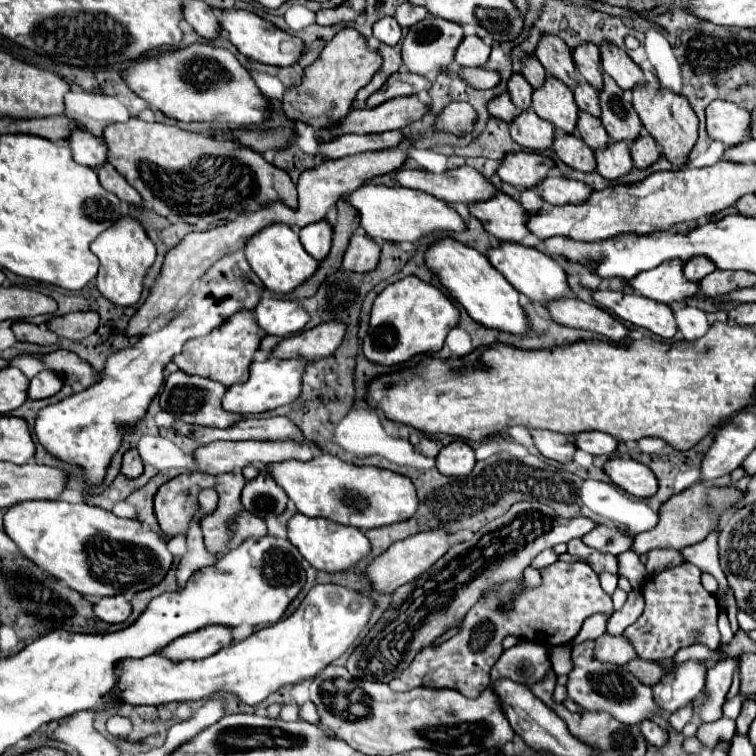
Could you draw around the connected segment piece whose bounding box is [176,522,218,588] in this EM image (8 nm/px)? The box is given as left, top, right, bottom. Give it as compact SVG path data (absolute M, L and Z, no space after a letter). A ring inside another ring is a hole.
M194 522L188 530L188 536L186 536L186 544L188 544L188 550L186 554L180 558L178 566L176 566L176 584L178 588L184 588L184 584L188 582L188 578L208 566L208 564L214 564L218 560L218 556L210 554L206 548L204 548L204 542L202 542L202 532L198 528L198 522Z

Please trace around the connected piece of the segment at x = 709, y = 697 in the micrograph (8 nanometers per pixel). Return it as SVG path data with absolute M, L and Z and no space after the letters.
M738 658L724 660L706 672L704 690L692 702L694 718L700 722L714 722L722 716L722 704L726 700L726 692L730 690L734 670L738 666Z

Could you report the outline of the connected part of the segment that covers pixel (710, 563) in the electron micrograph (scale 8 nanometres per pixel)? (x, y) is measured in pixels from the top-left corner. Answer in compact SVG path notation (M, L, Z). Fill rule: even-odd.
M719 530L711 532L704 542L700 542L696 548L682 550L682 554L688 562L696 564L702 572L712 574L718 580L719 588L727 590L730 586L724 572L722 572L722 568L720 568L718 534Z

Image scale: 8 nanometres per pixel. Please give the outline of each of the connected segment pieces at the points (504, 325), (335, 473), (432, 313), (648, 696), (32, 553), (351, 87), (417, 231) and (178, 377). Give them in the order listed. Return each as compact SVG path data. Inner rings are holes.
M452 238L440 240L426 250L426 264L434 270L440 282L448 288L450 296L456 298L472 320L486 328L524 336L530 330L530 320L518 302L518 292L512 284L490 264L490 260L470 246L464 246Z
M320 452L308 462L286 460L276 464L260 464L256 468L270 474L276 484L284 488L300 514L322 516L344 526L354 526L362 532L404 522L412 518L420 506L416 486L410 482L410 478L378 466L356 466L328 452Z
M406 276L386 286L376 296L370 328L362 344L364 356L372 362L392 366L410 360L414 354L438 352L444 346L446 334L458 324L458 320L458 308L440 288L420 280L418 276Z
M586 640L582 644L572 646L572 672L568 674L568 698L574 700L582 710L588 712L608 712L616 720L624 724L638 724L640 720L648 718L656 712L656 704L652 700L652 688L640 684L628 668L620 668L616 664L600 664L594 660L592 654L594 642Z
M18 502L4 510L4 530L40 570L86 596L124 594L130 600L132 594L158 584L172 566L172 554L160 534L144 532L138 520L118 518L86 502Z
M342 28L320 52L316 62L304 70L302 82L284 92L282 108L292 120L306 122L314 128L318 144L336 140L332 128L350 112L356 92L366 86L372 76L380 70L382 56L380 52L368 46L368 40L354 28Z
M366 184L352 194L344 194L360 214L360 224L368 236L388 240L388 242L418 242L436 232L460 234L466 232L466 224L462 216L448 206L444 200L438 200L420 190L410 190L402 186L384 186L384 184Z
M182 370L172 372L160 392L160 406L162 410L170 412L176 420L186 422L186 424L196 424L196 426L212 426L212 428L228 428L232 424L236 424L240 420L238 414L228 412L222 408L222 398L226 394L226 386L210 380L210 378L202 378L196 374L186 374Z

